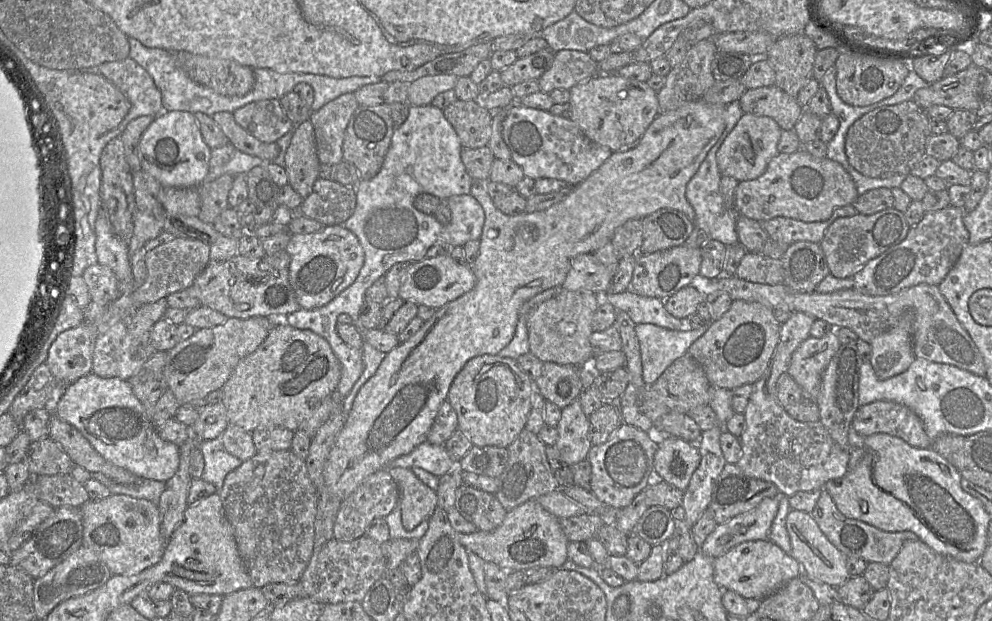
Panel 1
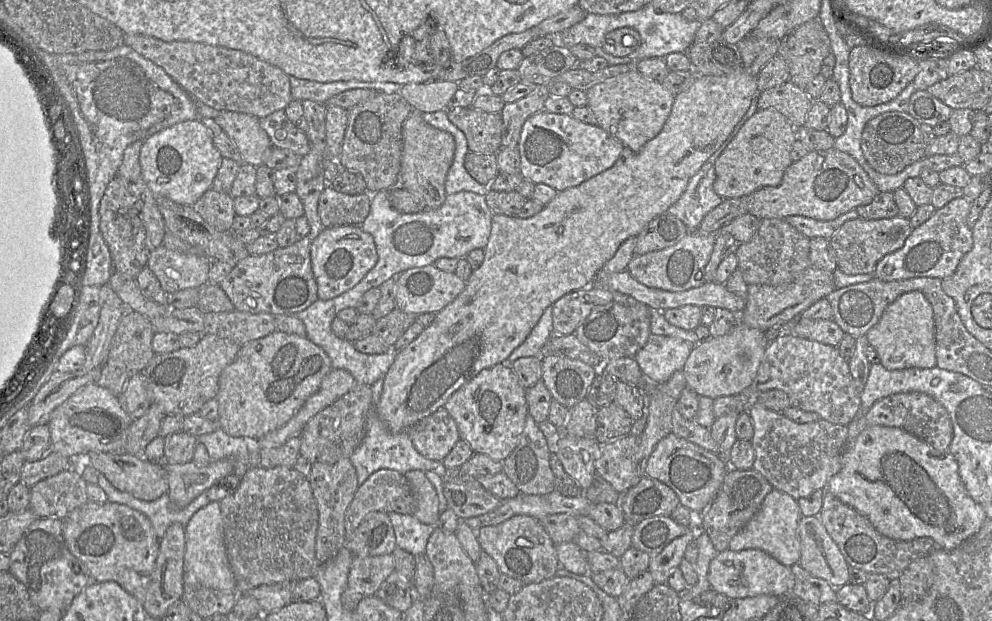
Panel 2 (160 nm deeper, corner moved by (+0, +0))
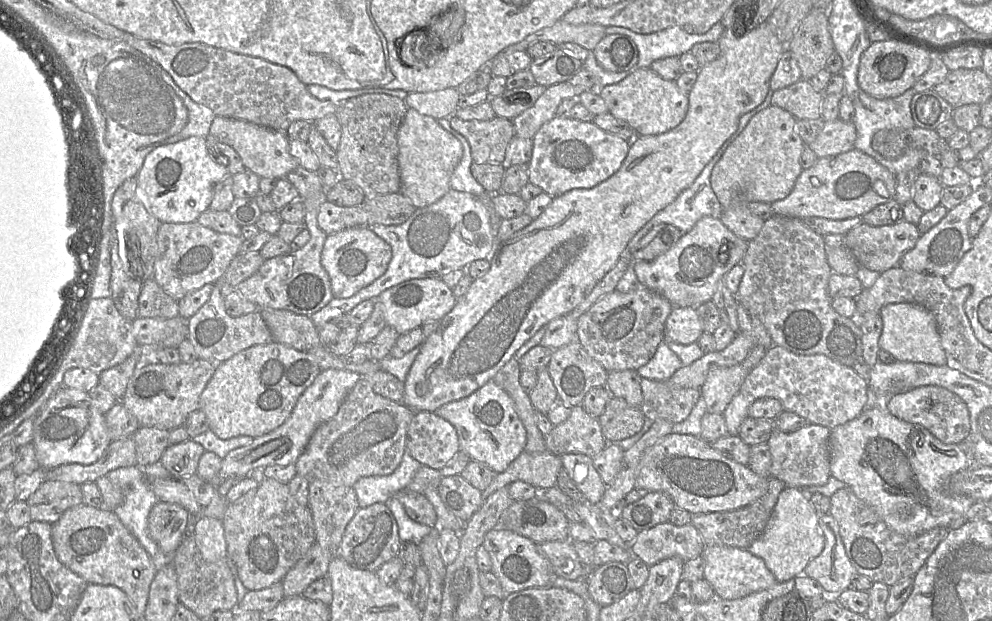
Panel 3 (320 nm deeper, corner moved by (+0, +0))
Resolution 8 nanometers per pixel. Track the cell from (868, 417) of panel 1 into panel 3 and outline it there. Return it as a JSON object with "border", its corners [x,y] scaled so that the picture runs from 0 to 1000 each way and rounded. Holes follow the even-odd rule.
{"border":[[[926,622],[898,636],[891,644],[891,654],[900,670],[928,684],[954,715],[967,715],[978,697],[978,668],[974,649],[968,638],[949,622]]]}

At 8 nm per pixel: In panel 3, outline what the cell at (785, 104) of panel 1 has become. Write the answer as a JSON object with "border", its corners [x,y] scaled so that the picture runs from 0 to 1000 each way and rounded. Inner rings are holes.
{"border":[[[816,129],[804,132],[780,147],[777,169],[784,171],[803,193],[825,193],[828,190],[830,148],[823,147]]]}

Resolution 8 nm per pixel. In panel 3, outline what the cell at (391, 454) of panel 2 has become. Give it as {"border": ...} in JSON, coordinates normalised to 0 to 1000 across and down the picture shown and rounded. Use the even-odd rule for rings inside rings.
{"border":[[[410,721],[401,754],[393,765],[363,770],[357,787],[362,818],[369,818],[378,810],[390,810],[392,804],[413,779],[425,747],[418,741]]]}

